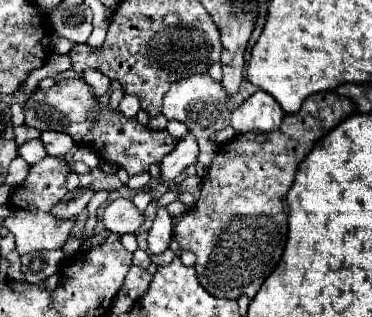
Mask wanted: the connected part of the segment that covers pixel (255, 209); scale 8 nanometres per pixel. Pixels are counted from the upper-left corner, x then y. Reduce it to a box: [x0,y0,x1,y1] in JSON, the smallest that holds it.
[174,92,356,300]

